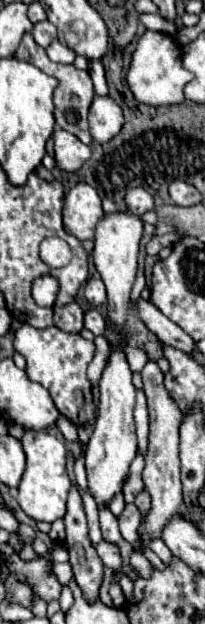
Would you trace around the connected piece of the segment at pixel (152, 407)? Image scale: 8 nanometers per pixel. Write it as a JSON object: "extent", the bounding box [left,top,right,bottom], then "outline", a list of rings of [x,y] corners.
{"extent":[139,361,183,545],"outline":[[[147,361],[147,365],[141,371],[141,377],[143,377],[143,391],[147,395],[147,405],[149,405],[149,451],[145,457],[143,481],[145,481],[145,489],[151,495],[151,511],[145,517],[145,525],[139,527],[139,535],[145,545],[149,537],[161,537],[161,529],[171,519],[171,515],[181,509],[181,503],[183,503],[181,479],[179,479],[181,411],[177,409],[175,401],[169,397],[165,385],[163,385],[163,372],[157,367],[155,361]]]}

